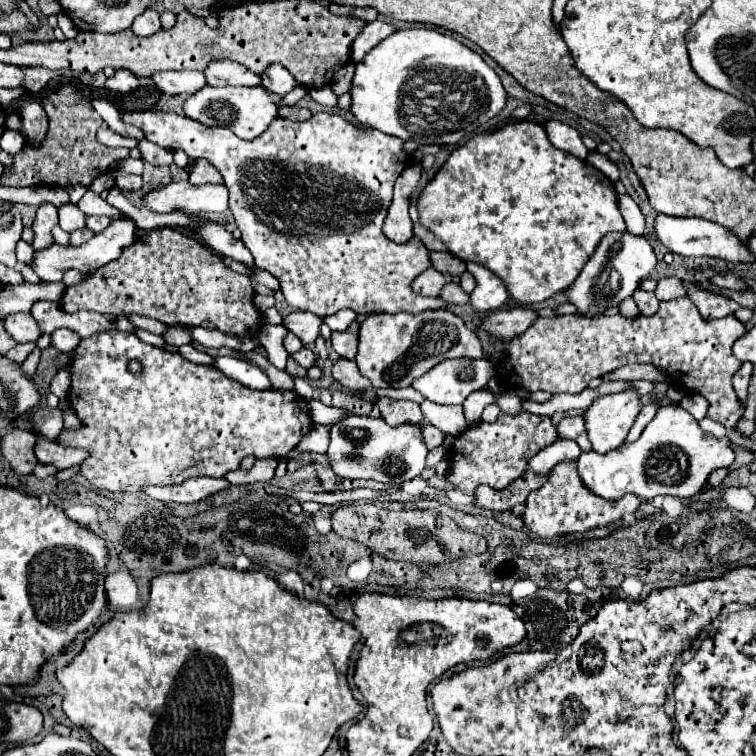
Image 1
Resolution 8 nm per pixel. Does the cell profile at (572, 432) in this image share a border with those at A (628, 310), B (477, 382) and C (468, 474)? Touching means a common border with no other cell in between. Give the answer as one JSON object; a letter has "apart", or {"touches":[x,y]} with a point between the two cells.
{"A":"apart","B":"apart","C":{"touches":[557,431]}}

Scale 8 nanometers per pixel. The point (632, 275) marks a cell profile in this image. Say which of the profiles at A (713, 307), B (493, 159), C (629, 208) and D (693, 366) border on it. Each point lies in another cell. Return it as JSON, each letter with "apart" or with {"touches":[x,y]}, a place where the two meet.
{"A":"apart","B":{"touches":[591,254]},"C":{"touches":[635,233]},"D":{"touches":[588,316]}}

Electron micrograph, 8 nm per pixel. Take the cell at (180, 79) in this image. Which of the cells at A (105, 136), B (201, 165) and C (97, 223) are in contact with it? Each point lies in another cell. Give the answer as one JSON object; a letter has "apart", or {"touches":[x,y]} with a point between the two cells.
{"A":"apart","B":"apart","C":"apart"}

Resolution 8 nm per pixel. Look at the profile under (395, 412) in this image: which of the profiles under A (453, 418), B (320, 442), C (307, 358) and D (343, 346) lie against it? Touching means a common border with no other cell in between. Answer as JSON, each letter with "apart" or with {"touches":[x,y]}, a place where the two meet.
{"A":{"touches":[421,413]},"B":"apart","C":"apart","D":"apart"}

